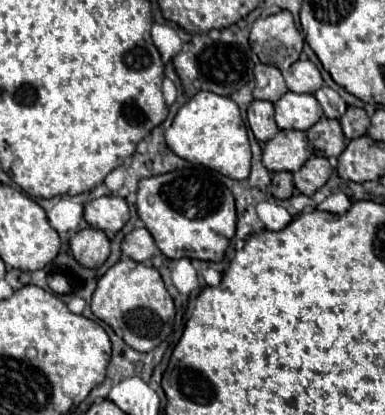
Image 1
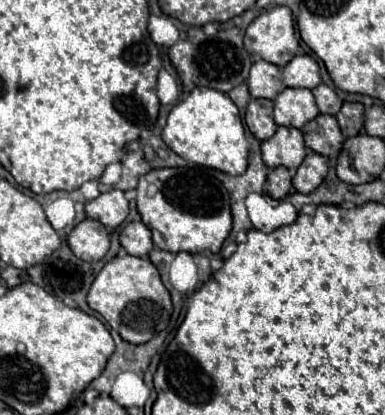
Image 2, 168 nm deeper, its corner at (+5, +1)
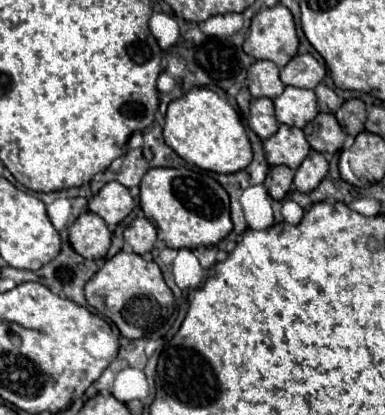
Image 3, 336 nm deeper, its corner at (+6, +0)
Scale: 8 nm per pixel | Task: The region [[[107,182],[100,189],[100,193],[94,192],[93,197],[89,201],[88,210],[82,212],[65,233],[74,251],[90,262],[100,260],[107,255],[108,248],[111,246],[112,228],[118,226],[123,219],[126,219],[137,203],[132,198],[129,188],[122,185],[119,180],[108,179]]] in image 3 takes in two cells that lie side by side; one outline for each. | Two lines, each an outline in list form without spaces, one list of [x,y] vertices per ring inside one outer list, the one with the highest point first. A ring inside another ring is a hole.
[[[108,179],[107,182],[100,193],[94,192],[87,208],[114,228],[130,215],[137,201],[132,198],[129,188],[119,180]]]
[[[86,210],[72,223],[65,235],[76,253],[93,262],[107,255],[111,246],[112,230],[100,215]]]

